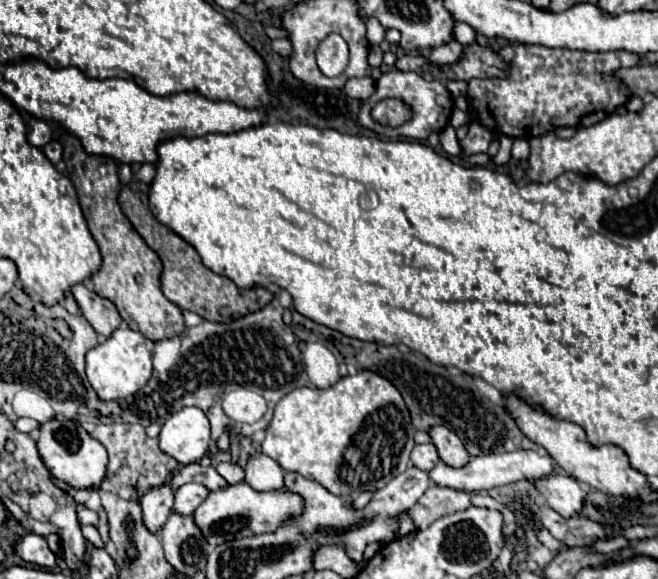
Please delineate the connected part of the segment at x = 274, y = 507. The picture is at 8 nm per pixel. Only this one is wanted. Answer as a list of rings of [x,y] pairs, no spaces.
[[[235,484],[225,490],[211,492],[205,502],[195,510],[195,526],[203,532],[209,544],[217,546],[235,538],[247,538],[251,534],[263,534],[263,532],[275,532],[281,520],[301,514],[303,510],[303,498],[299,494],[289,492],[287,488],[275,490],[275,492],[257,492],[247,484]]]

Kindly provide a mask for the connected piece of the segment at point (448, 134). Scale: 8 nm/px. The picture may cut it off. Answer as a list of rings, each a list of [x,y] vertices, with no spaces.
[[[451,124],[441,130],[439,140],[441,140],[443,150],[445,150],[449,156],[457,156],[457,154],[461,152],[461,150],[459,150],[459,140],[457,140],[457,136],[455,136],[455,128],[453,128]]]

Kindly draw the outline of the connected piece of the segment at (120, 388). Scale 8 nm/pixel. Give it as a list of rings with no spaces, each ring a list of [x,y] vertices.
[[[127,326],[117,328],[113,336],[107,338],[105,344],[99,344],[93,350],[89,350],[87,352],[87,378],[93,390],[97,392],[99,400],[119,400],[119,398],[137,394],[147,384],[153,372],[151,352],[153,352],[153,342]]]

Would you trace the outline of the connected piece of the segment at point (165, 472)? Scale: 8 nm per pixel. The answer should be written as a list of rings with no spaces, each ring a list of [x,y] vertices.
[[[99,424],[91,436],[99,440],[109,454],[107,480],[115,486],[119,498],[139,502],[139,496],[155,486],[161,486],[179,468],[179,462],[159,450],[159,440],[147,438],[145,428],[139,424]]]

